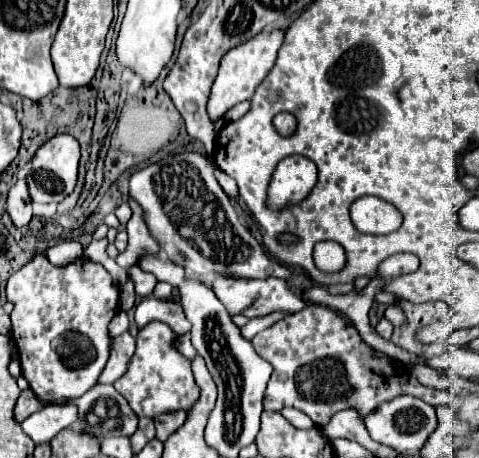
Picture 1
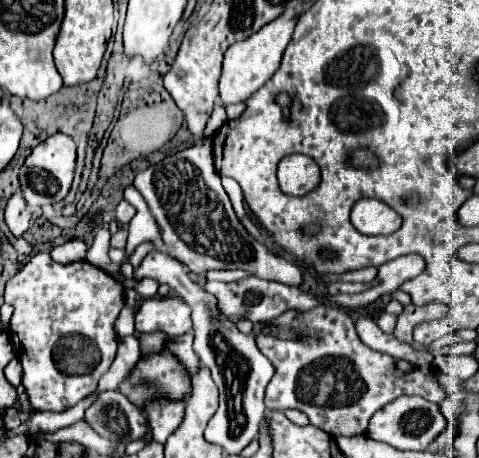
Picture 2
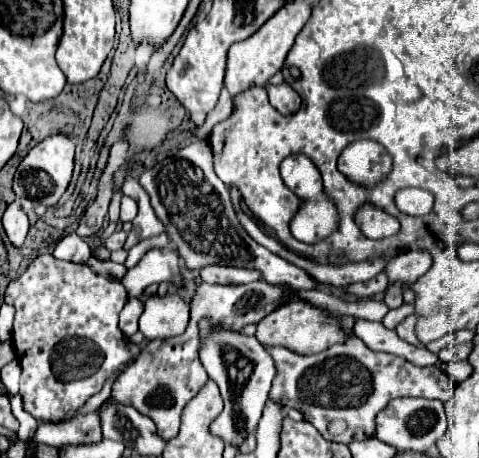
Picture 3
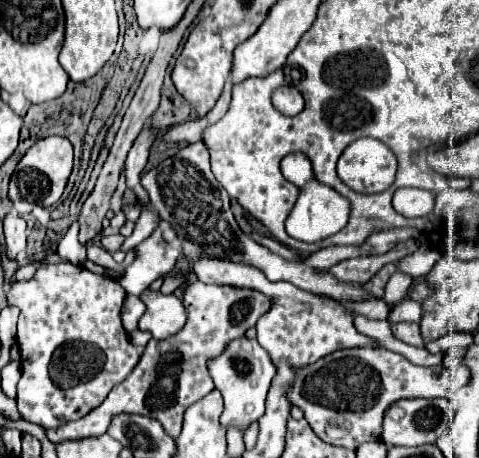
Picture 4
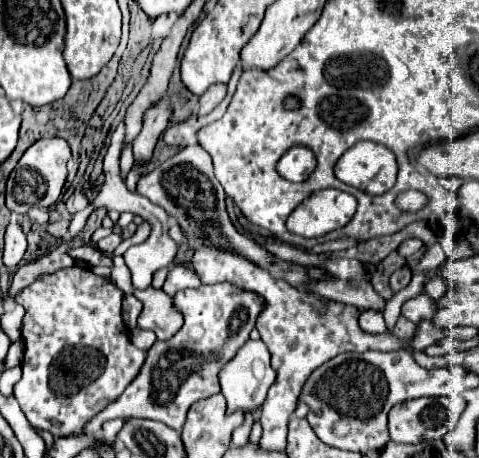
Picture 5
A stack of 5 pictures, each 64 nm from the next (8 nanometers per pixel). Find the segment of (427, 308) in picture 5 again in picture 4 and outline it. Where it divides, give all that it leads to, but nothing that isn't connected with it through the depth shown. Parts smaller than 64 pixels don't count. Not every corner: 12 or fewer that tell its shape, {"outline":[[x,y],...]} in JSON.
{"outline":[[404,300],[388,322],[420,322],[422,304]]}

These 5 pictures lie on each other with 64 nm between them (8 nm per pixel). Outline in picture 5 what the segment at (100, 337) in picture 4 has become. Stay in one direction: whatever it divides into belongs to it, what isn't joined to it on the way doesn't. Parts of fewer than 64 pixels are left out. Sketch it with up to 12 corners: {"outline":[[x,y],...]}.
{"outline":[[88,268],[16,296],[34,428],[80,432],[146,352],[124,294]]}

